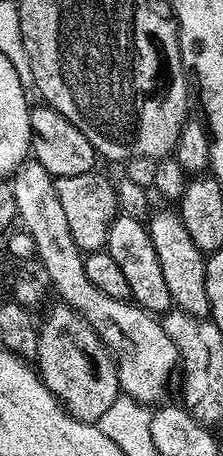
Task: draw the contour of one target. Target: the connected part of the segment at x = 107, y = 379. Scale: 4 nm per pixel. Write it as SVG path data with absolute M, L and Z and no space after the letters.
M55 302L39 323L39 349L36 370L50 393L65 406L66 412L84 423L100 424L103 413L115 405L121 391L117 360L91 324L65 302Z

